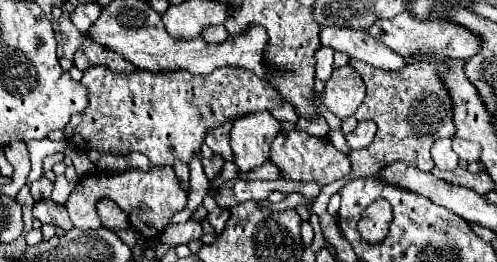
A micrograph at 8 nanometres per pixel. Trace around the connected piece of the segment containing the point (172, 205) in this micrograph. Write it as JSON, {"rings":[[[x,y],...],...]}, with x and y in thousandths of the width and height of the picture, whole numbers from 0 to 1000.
{"rings":[[[346,634],[306,641],[298,656],[258,649],[245,664],[229,664],[229,672],[189,656],[189,664],[157,687],[149,740],[141,740],[141,756],[133,771],[133,794],[137,794],[137,817],[141,817],[149,870],[161,870],[161,878],[201,870],[201,840],[193,832],[193,794],[189,794],[189,779],[201,756],[229,763],[258,817],[262,855],[298,916],[318,908],[326,893],[326,878],[334,870],[338,840],[374,786],[374,748],[366,733],[362,702],[354,695]]]}

